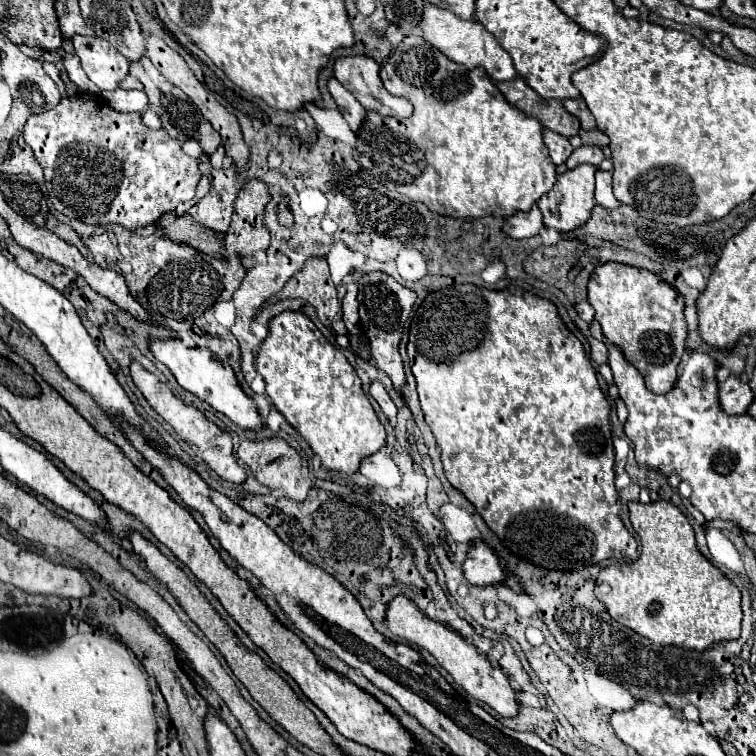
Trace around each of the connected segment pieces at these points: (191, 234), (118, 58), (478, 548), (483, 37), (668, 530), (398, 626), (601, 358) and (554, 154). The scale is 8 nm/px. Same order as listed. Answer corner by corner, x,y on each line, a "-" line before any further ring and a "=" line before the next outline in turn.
166,213
156,221
156,227
164,231
164,235
176,243
182,245
192,245
194,249
214,255
218,251
218,235
198,221
194,221
188,213
186,215
176,215
176,213
=
74,35
72,43
90,81
94,81
100,91
116,91
128,75
130,61
100,37
=
482,539
472,541
462,569
466,581
472,585
484,587
484,585
500,585
504,581
504,571
498,563
498,557
=
426,5
420,29
422,29
422,37
428,43
432,43
432,47
436,47
438,51
442,51
454,63
464,65
466,69
484,67
486,73
488,73
488,77
492,81
508,81
508,79
516,79
518,77
508,51
504,51
504,47
500,47
500,43
496,41
496,37
492,37
484,29
484,25
474,23
472,19
466,21
466,19
456,17
454,13
446,11
446,9
438,9
434,5
=
632,501
628,503
628,507
630,523
642,543
642,553
640,559
630,565
610,565
600,571
596,579
596,597
606,605
610,617
656,645
674,645
682,649
706,651
714,643
738,639
742,623
740,591
706,557
702,557
686,515
668,501
656,501
650,505
=
396,595
390,601
388,611
386,611
386,625
396,637
404,639
410,645
418,645
418,647
426,649
454,677
454,681
474,699
486,703
502,717
514,717
518,713
516,691
510,685
508,675
500,667
494,667
486,657
482,657
478,653
478,649
472,643
468,643
462,635
458,635
456,631
448,629
446,625
442,625
438,621
428,619
408,597
=
588,337
588,345
590,345
590,359
594,363
606,363
606,357
608,357
608,349
606,349
606,343
602,341
596,341
594,337
=
550,129
542,131
542,139
544,139
544,145
548,147
548,153
550,153
550,159
554,161
554,165
566,163
566,159
574,151
566,137
562,137
562,135
558,135
558,133
550,131

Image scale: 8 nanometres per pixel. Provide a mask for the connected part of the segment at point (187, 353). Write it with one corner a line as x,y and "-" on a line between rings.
178,339
150,341
150,349
152,349
154,357
170,369
170,373
176,377
176,381
182,389
194,393
198,399
206,401
212,409
224,413
242,431
258,433
264,429
264,419
258,413
256,403
242,391
242,387
238,385
236,375
228,363
218,361
208,349
186,349

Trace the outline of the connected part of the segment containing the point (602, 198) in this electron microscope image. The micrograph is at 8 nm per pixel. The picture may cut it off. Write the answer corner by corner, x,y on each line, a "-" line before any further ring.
596,171
596,203
602,207
616,209
620,203
612,193
612,173
610,171

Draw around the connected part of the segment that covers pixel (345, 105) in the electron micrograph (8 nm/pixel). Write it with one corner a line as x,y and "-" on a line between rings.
330,77
328,91
330,91
330,95
334,97
334,101
338,105
338,111
342,113
342,117
346,119
346,123
356,133
360,129
364,117
366,117
366,109
362,109
362,105
354,99
354,95
350,91
346,91
344,85
340,85
336,77

